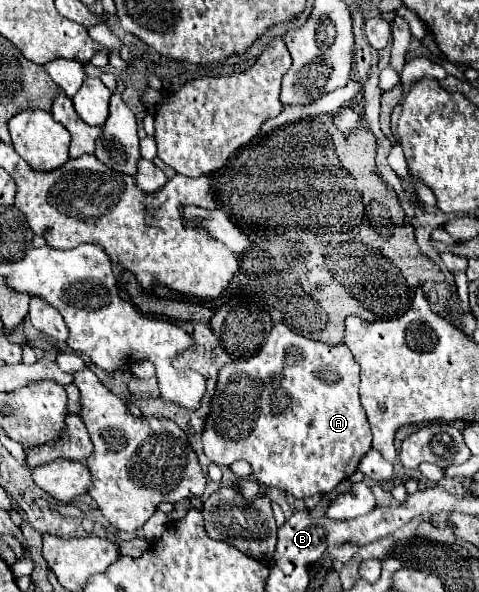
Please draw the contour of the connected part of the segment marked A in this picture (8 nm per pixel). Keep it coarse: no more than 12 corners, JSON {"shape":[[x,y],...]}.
{"shape":[[279,323],[201,441],[295,499],[371,449],[359,365]]}

